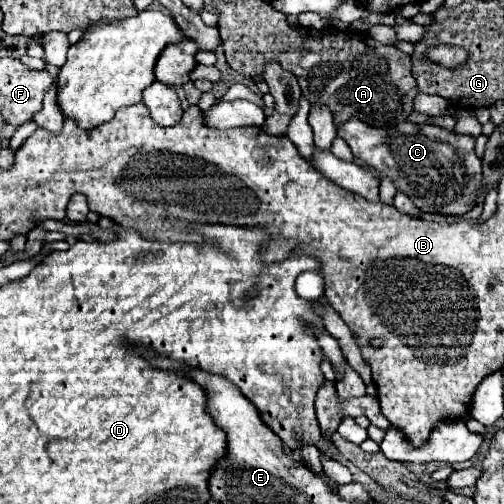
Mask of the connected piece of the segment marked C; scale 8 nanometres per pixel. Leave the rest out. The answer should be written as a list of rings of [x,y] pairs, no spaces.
[[[361,120],[343,122],[337,128],[337,134],[349,144],[355,158],[365,162],[367,166],[385,172],[399,192],[405,192],[419,210],[439,212],[439,214],[465,214],[473,206],[473,192],[481,186],[481,160],[475,156],[475,138],[469,134],[457,134],[455,130],[447,130],[433,124],[413,124],[405,122],[393,128],[373,128],[363,124]]]

